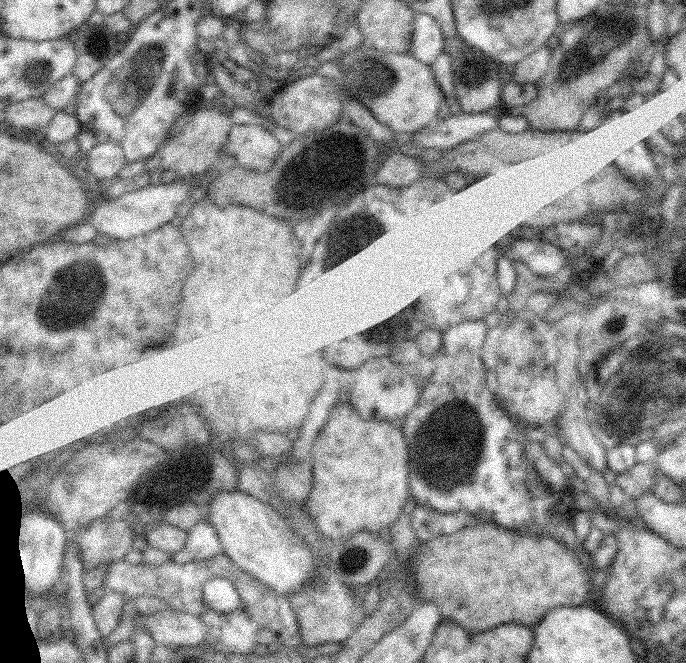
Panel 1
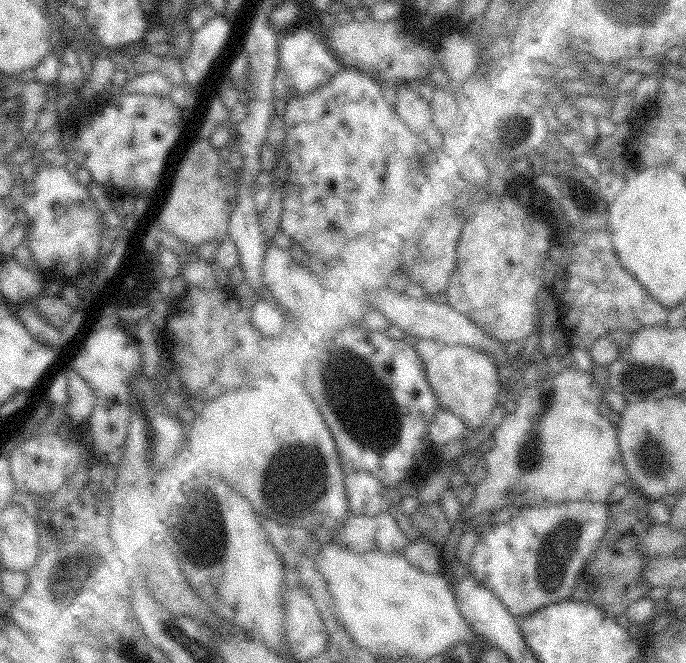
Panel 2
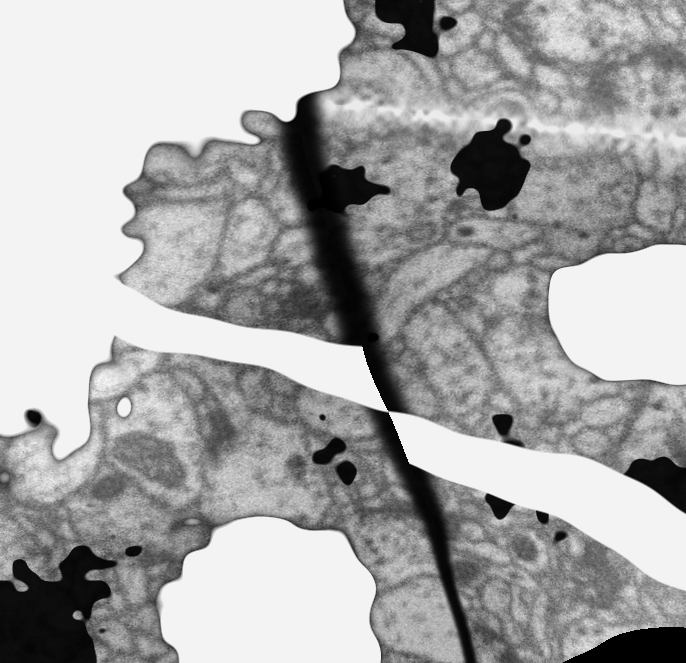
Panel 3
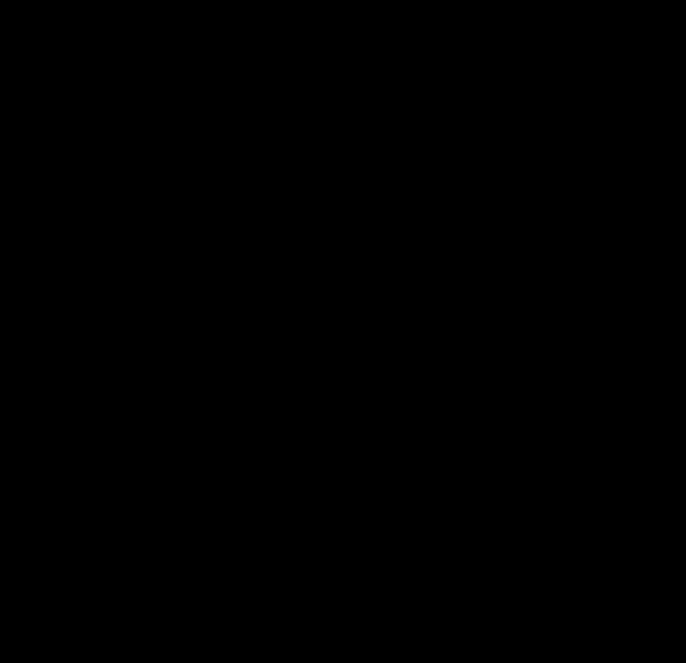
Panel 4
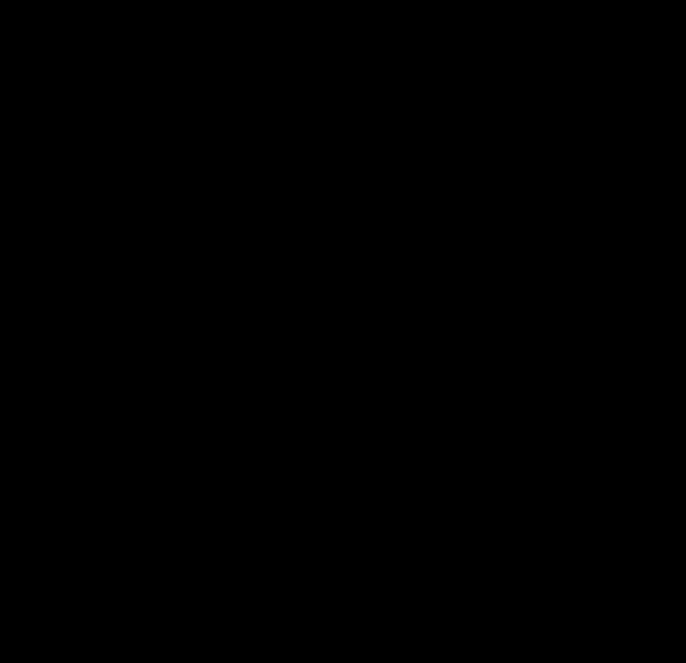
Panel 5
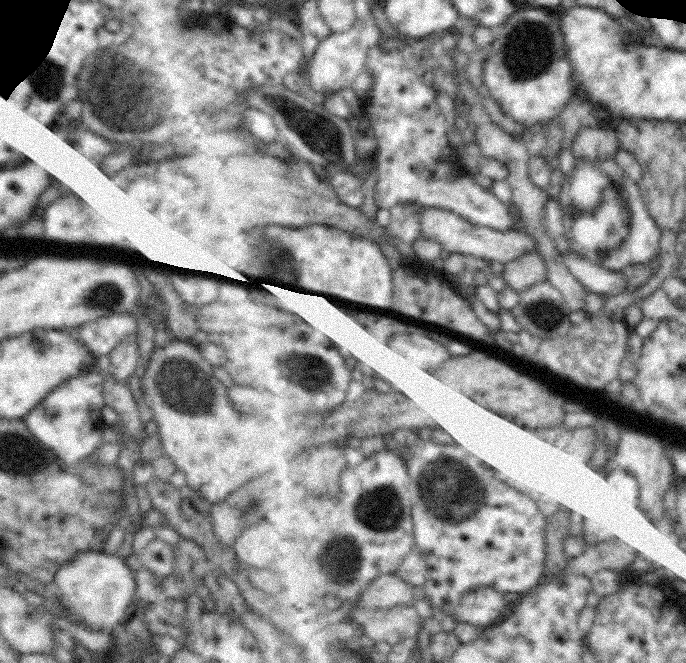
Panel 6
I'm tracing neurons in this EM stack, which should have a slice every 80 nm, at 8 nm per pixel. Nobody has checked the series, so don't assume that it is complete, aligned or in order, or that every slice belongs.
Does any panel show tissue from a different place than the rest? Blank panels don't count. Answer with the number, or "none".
1

